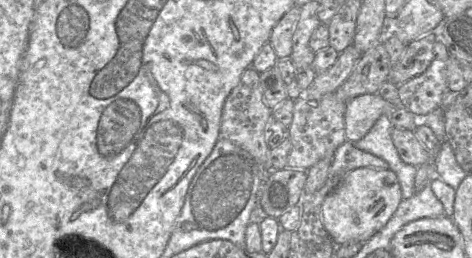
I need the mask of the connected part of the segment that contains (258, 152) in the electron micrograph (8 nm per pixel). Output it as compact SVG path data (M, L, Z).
M248 67L225 99L221 115L220 137L244 149L260 167L267 168L270 148L265 141L265 128L271 118L272 110L264 102L259 73L253 67Z

